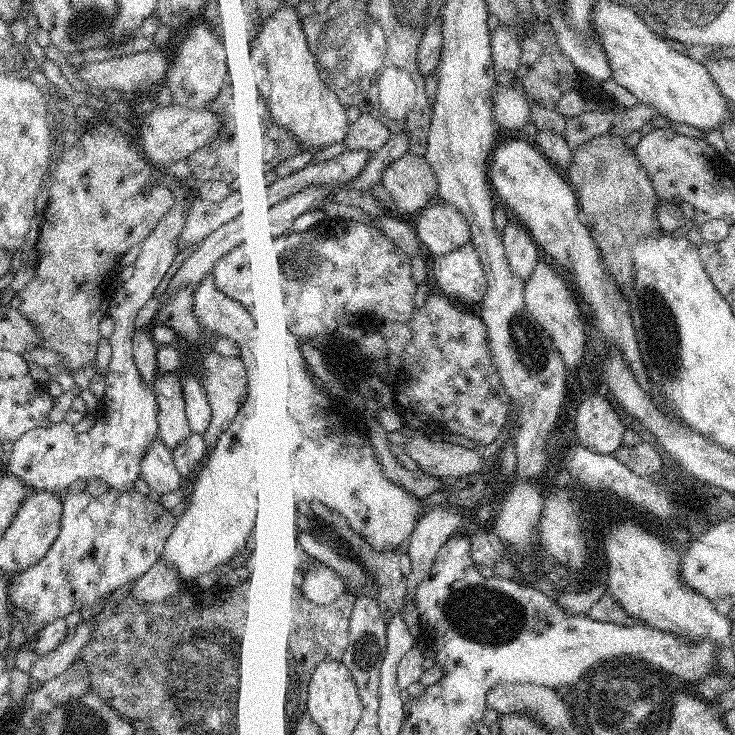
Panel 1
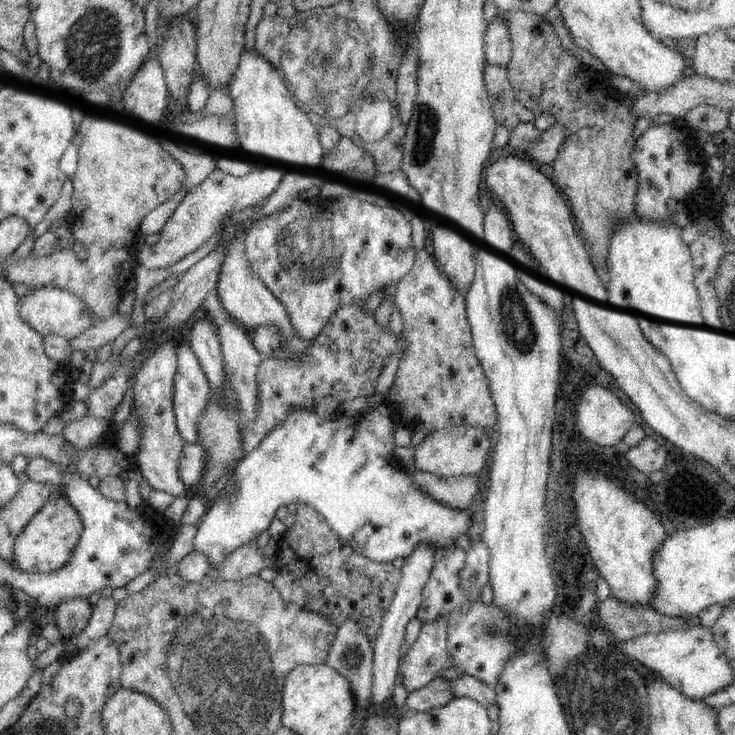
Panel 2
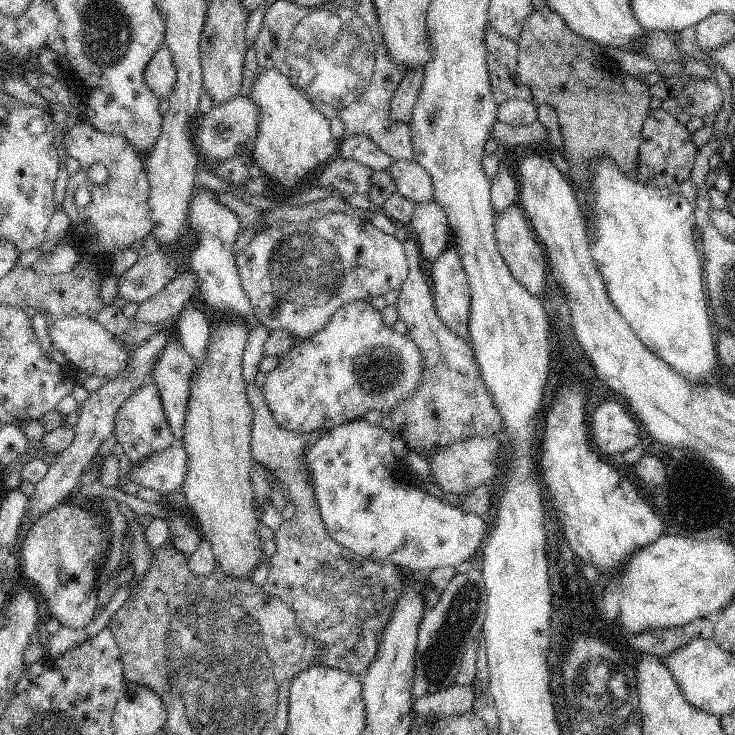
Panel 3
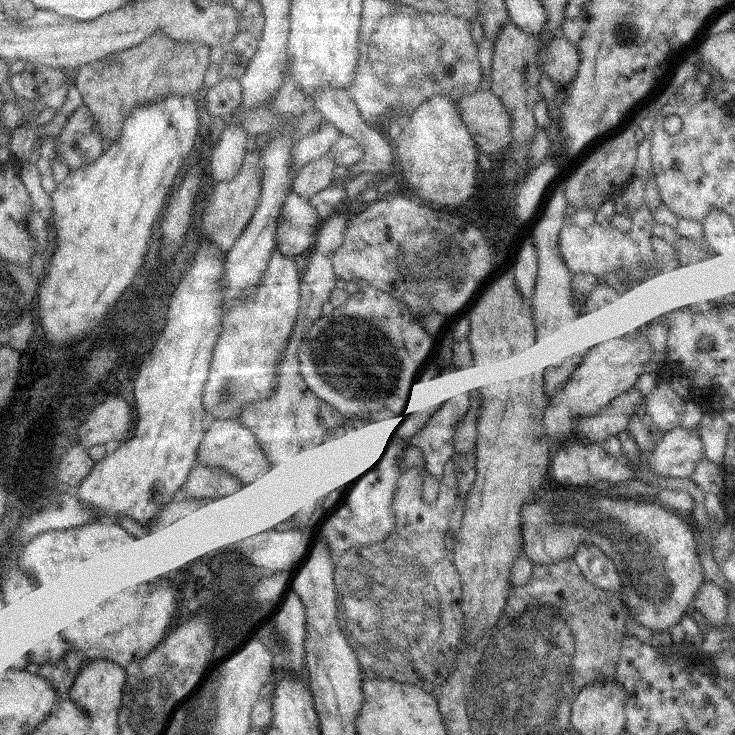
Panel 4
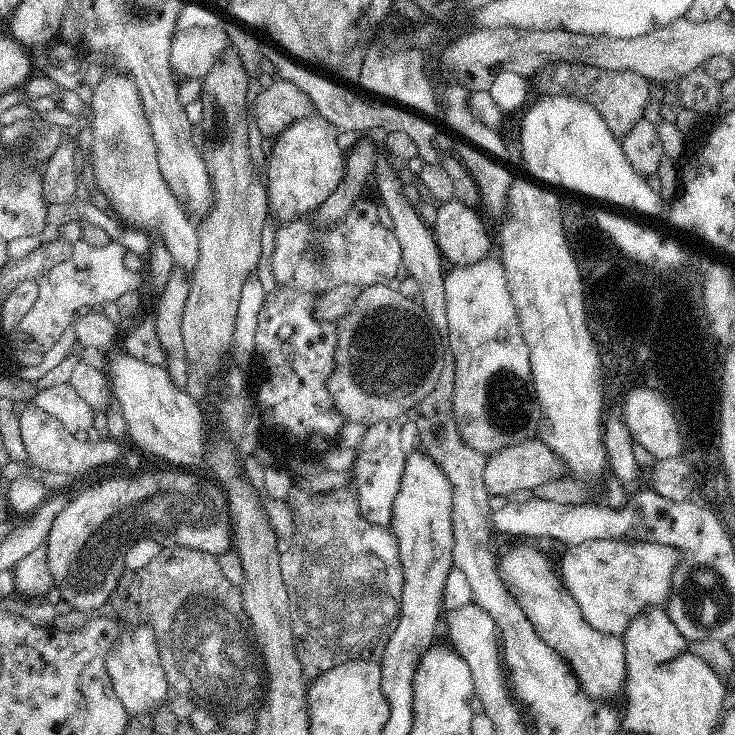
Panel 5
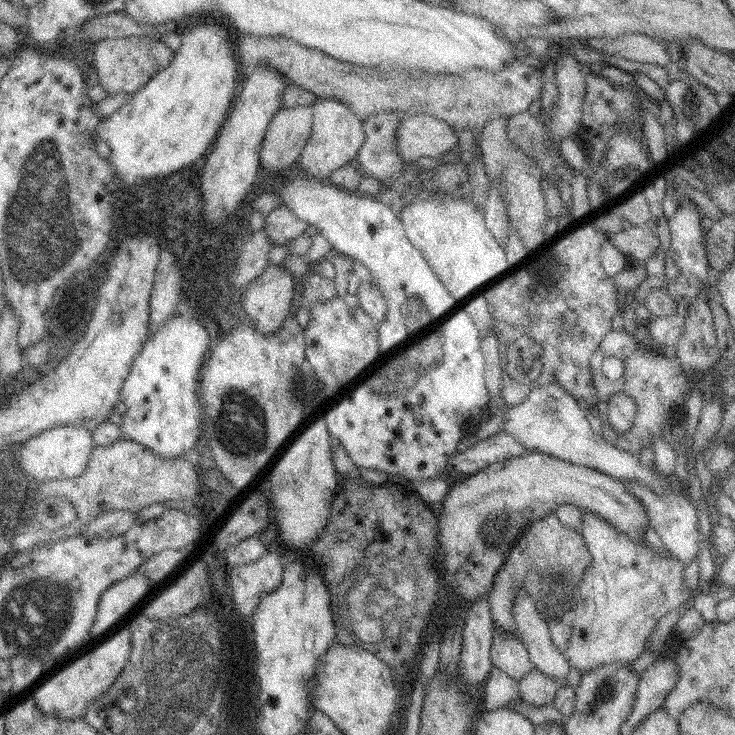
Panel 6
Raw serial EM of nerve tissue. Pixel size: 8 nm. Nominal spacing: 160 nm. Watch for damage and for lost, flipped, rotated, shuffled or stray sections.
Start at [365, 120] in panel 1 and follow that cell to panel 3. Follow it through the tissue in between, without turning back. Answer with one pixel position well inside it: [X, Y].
[360, 149]

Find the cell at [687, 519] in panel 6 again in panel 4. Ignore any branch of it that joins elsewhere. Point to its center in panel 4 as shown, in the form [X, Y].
[712, 602]

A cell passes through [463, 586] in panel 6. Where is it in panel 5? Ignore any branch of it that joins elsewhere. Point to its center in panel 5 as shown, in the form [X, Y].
[87, 549]

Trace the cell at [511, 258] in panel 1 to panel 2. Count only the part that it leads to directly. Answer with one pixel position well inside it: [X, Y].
[498, 233]

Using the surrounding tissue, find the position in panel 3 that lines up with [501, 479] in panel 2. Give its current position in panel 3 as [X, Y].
[498, 487]

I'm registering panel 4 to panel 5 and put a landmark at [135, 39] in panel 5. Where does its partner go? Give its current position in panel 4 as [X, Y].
[607, 44]

